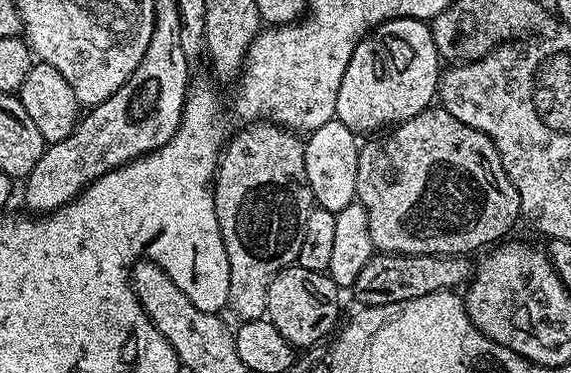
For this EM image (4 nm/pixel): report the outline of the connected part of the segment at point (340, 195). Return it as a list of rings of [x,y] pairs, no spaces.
[[[325,120],[319,126],[316,126],[314,130],[310,131],[306,135],[303,151],[305,152],[305,176],[309,176],[309,188],[311,189],[311,196],[314,202],[314,205],[318,207],[320,210],[328,210],[329,212],[333,212],[336,214],[337,212],[341,212],[341,208],[349,208],[349,204],[351,202],[356,201],[355,193],[357,192],[357,160],[359,159],[359,148],[361,142],[357,137],[357,134],[351,131],[349,128],[345,126],[345,124],[338,122],[336,120]]]

